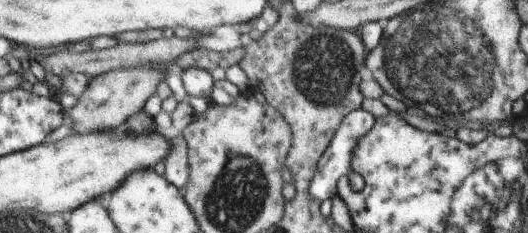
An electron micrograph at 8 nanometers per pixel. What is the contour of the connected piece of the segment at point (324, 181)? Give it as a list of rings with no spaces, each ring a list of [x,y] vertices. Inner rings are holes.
[[[360,108],[360,111],[351,111],[346,114],[342,121],[339,122],[339,127],[332,135],[326,153],[319,159],[319,163],[316,166],[316,173],[314,177],[312,177],[312,183],[308,185],[308,195],[310,195],[312,199],[318,199],[318,201],[332,199],[337,193],[335,189],[336,182],[338,178],[342,176],[346,176],[352,191],[360,191],[360,189],[364,187],[362,177],[360,177],[358,173],[354,173],[354,171],[350,170],[350,159],[352,159],[354,147],[358,147],[358,145],[356,145],[358,139],[360,139],[362,135],[366,135],[366,133],[372,129],[374,121],[375,117]]]

